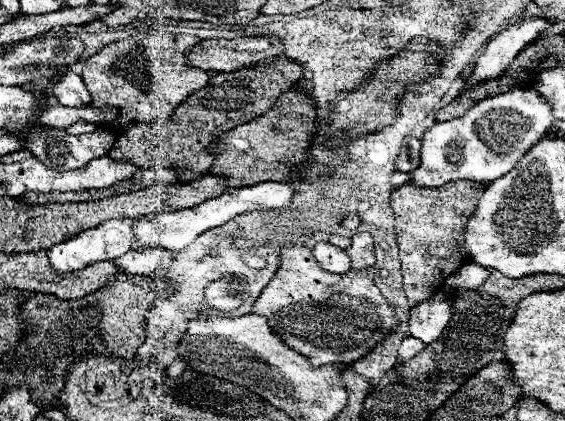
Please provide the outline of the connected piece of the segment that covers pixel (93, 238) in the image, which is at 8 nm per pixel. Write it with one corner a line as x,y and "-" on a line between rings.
107,220
97,228
85,230
79,236
67,240
67,242
59,242
55,246
51,246
47,250
49,254
49,264
57,270
57,272
77,272
83,270
95,262
105,262
105,260
115,260
119,258
123,252
127,252
131,248
131,240
133,240
133,232
131,232
131,222
133,220

